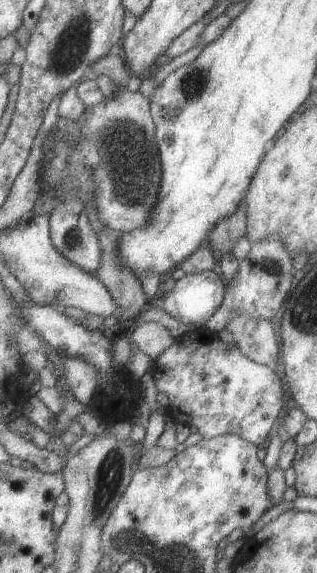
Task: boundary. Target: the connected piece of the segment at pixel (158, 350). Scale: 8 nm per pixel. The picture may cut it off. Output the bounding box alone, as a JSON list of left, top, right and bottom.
[130,322,177,363]

